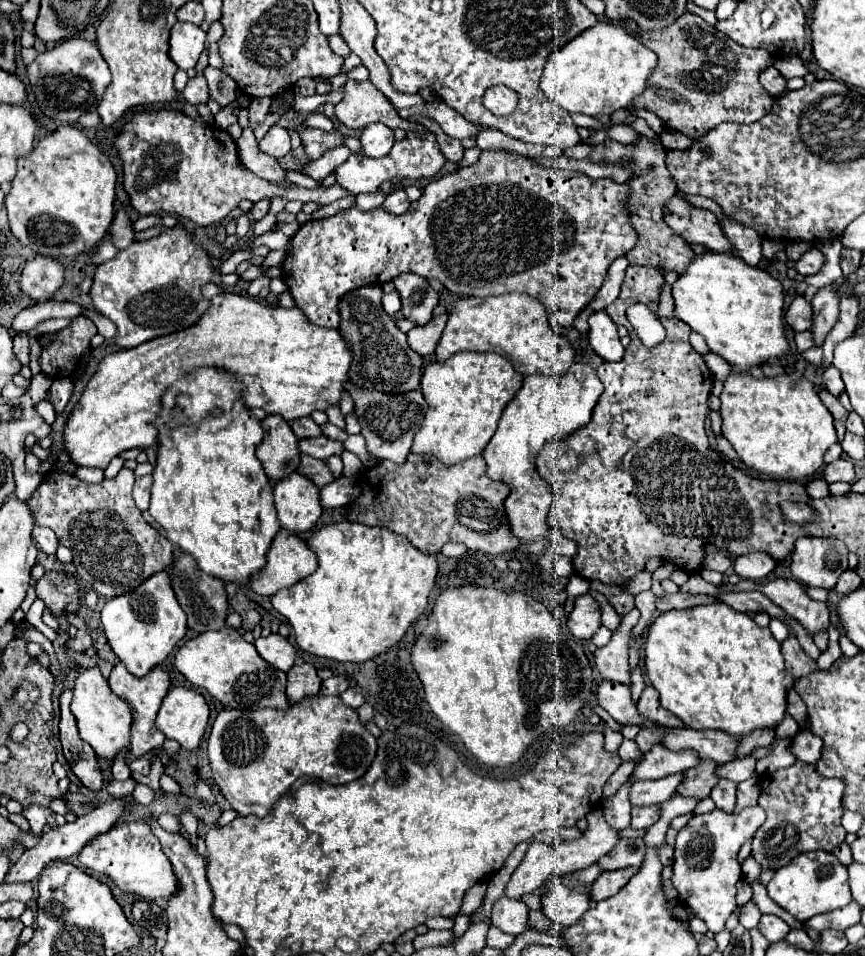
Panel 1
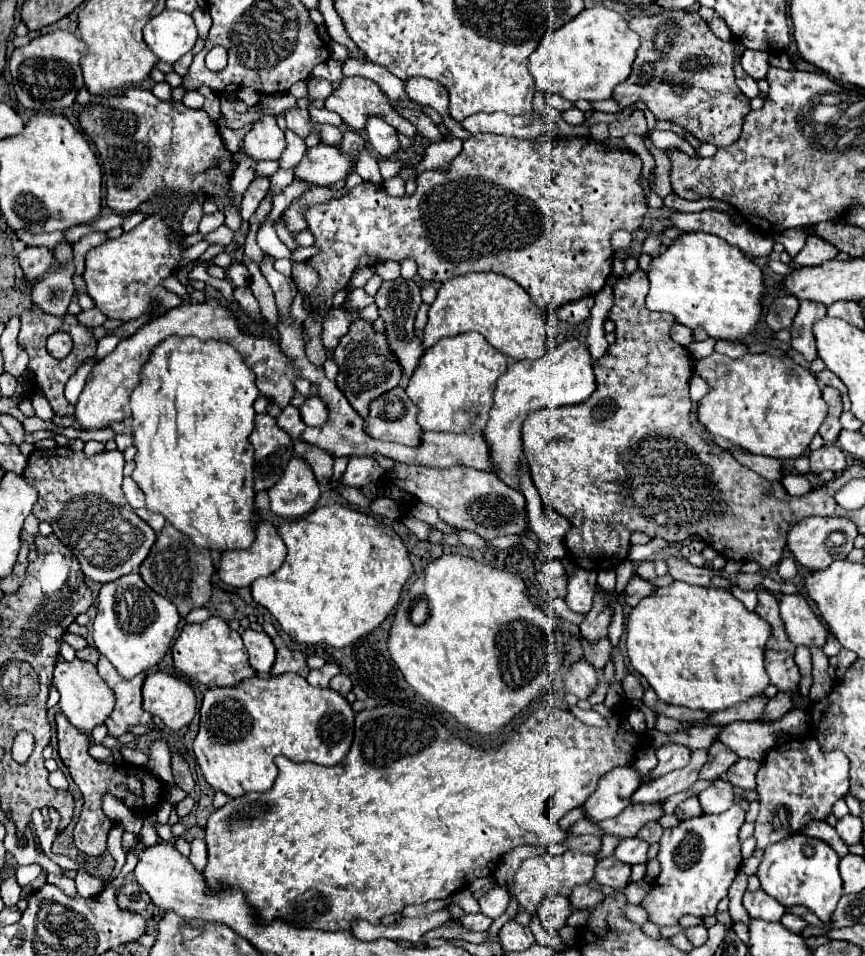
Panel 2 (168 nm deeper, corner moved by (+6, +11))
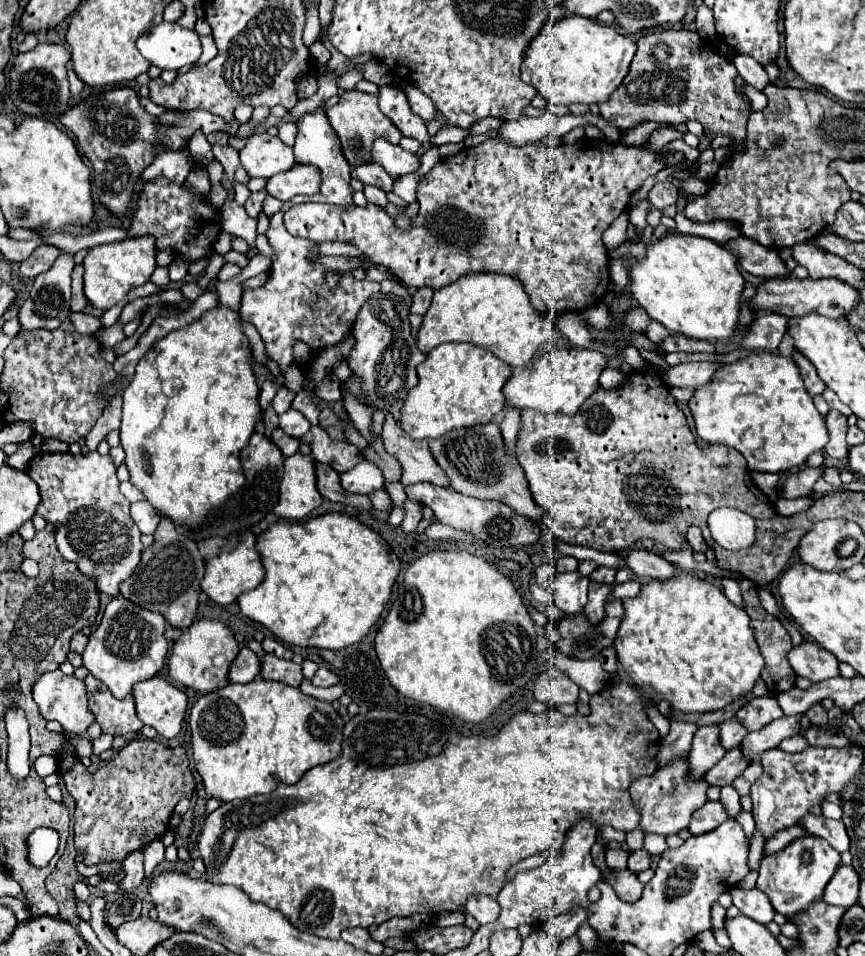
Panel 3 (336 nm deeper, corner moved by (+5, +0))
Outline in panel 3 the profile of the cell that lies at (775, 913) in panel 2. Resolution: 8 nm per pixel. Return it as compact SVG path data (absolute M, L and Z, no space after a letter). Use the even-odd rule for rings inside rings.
M733 889L731 891L733 897L733 905L747 917L751 917L753 921L767 925L773 921L775 909L769 901L769 897L761 891L761 889Z

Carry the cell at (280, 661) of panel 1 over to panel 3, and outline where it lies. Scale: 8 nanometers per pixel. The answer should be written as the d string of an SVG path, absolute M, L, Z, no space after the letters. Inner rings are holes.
M243 647L239 651L239 655L235 657L235 661L231 663L229 681L233 681L233 683L249 683L257 675L259 675L259 657L251 649Z

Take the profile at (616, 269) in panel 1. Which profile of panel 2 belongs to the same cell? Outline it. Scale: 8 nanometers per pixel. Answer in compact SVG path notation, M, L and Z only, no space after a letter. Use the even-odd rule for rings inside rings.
M618 230L612 234L612 250L620 250L620 248L628 248L632 242L632 236L624 230Z

